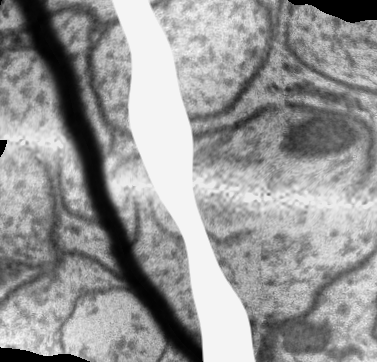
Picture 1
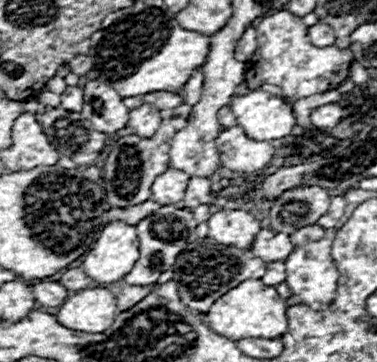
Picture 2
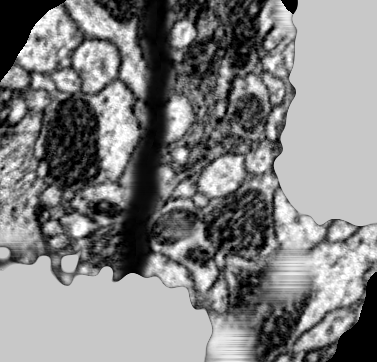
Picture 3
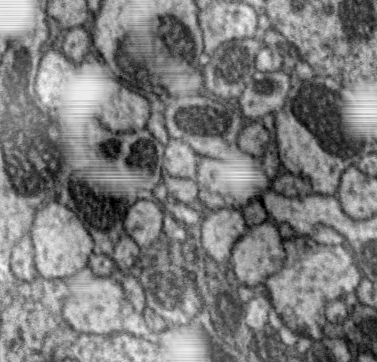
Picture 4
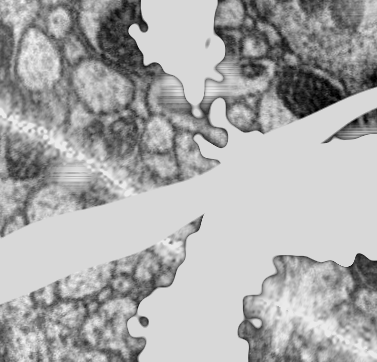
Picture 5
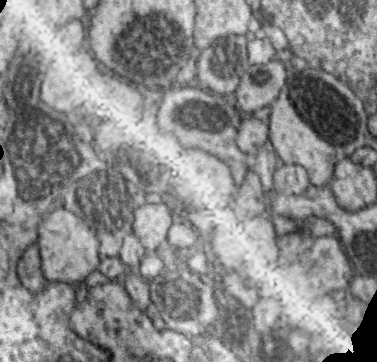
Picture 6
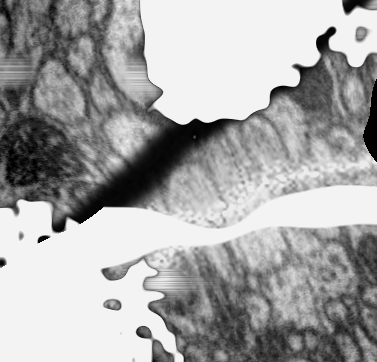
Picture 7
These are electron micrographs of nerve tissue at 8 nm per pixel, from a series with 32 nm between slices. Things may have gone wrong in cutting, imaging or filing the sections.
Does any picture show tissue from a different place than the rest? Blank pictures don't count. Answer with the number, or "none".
1

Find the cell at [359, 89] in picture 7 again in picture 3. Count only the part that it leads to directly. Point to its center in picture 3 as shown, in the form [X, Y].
[39, 99]

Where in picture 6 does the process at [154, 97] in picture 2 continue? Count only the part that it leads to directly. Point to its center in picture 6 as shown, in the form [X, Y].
[267, 160]

